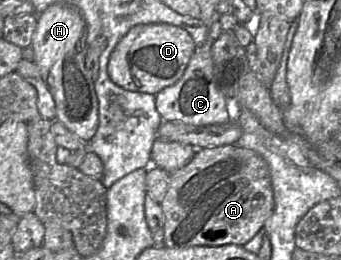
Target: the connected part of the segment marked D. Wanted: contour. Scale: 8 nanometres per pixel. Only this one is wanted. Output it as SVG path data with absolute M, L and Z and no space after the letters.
M167 23L140 24L131 28L114 48L108 74L126 90L156 95L181 79L196 48L192 36L182 27Z

